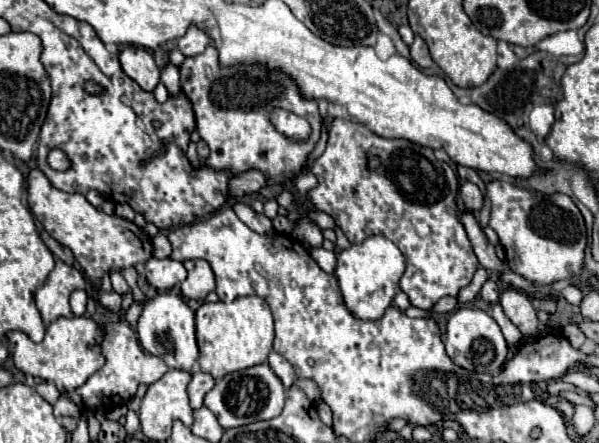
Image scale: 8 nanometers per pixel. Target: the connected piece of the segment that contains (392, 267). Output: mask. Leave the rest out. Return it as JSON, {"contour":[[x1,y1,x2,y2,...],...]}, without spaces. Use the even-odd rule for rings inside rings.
{"contour":[[374,235,374,237,366,237,362,243,354,243,348,249,342,249,336,257,334,275,338,279,346,307,358,319,376,321,392,305,404,269,406,269,406,261,400,249,390,239]]}

